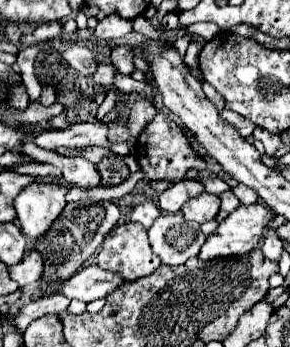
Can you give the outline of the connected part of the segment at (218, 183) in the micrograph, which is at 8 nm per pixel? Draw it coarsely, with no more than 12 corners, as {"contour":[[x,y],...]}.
{"contour":[[217,176],[199,178],[207,192],[221,194],[229,186]]}

